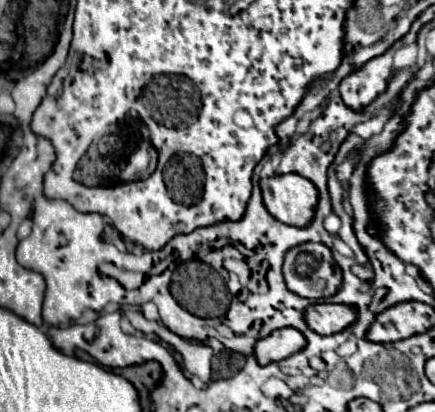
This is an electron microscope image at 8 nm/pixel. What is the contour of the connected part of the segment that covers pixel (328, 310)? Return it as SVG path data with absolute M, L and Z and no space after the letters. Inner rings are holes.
M314 303L314 305L306 307L304 319L306 319L306 325L314 333L332 335L332 333L338 333L338 331L346 329L346 325L352 325L354 309L350 309L348 305Z

